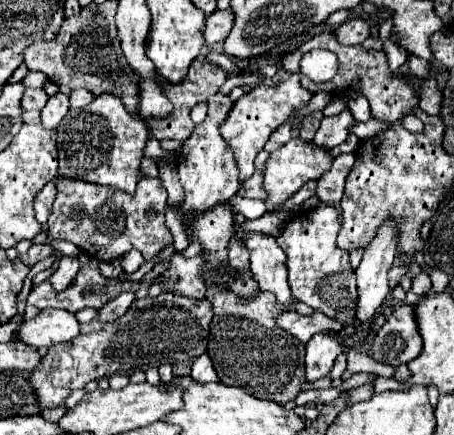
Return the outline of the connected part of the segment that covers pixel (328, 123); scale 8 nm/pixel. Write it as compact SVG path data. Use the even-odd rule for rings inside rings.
M344 109L342 113L338 113L334 117L324 117L322 119L314 141L318 145L324 145L324 147L332 149L332 147L336 147L336 145L346 141L346 137L350 135L354 125L356 125L354 115L350 113L350 109Z

